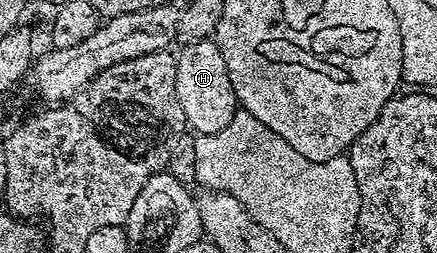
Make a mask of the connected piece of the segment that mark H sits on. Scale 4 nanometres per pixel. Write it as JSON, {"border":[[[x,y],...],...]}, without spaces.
{"border":[[[214,39],[194,40],[186,43],[178,53],[177,80],[182,109],[188,127],[198,135],[216,136],[233,121],[239,110],[237,91],[229,71],[229,63]]]}

